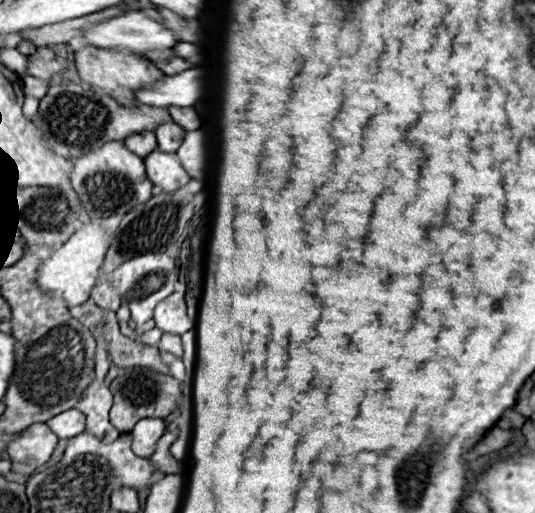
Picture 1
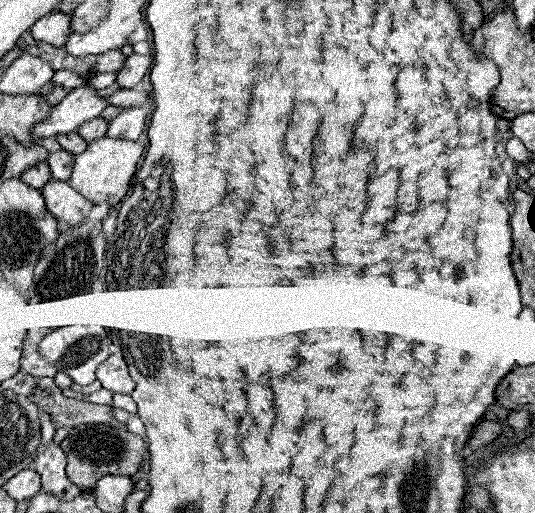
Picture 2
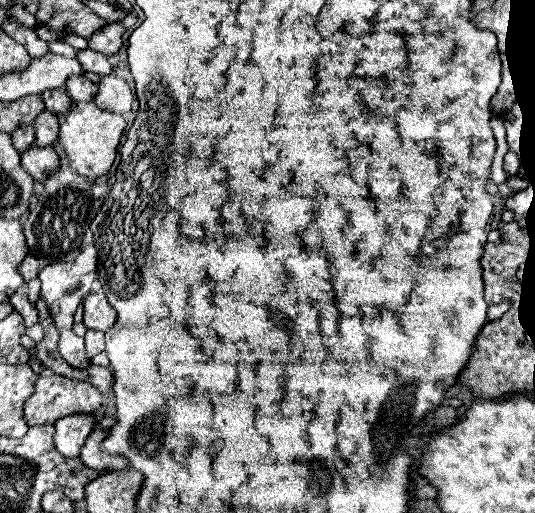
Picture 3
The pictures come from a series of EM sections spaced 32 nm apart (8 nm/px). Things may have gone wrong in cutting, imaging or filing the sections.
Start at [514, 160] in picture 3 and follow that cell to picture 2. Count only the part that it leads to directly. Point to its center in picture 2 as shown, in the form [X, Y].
[515, 149]

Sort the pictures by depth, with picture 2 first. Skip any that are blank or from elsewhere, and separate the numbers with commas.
2, 1, 3

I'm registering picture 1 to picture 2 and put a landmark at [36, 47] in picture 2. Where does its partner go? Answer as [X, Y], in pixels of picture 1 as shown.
[153, 11]

